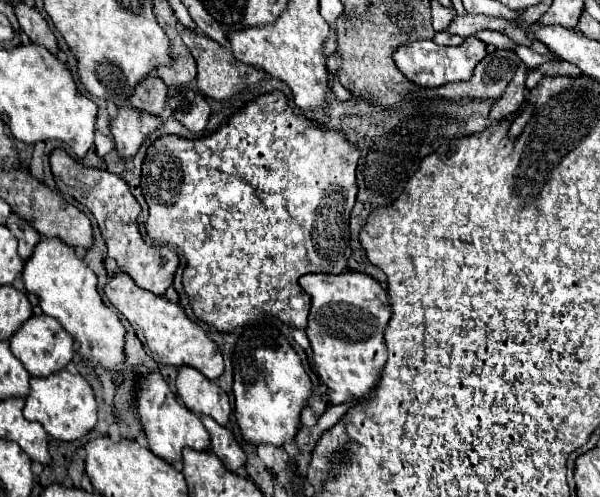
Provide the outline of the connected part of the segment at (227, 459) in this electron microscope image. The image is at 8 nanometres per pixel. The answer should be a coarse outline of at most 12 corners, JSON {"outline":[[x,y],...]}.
{"outline":[[208,415],[200,421],[212,437],[212,451],[230,471],[246,457],[232,431]]}

